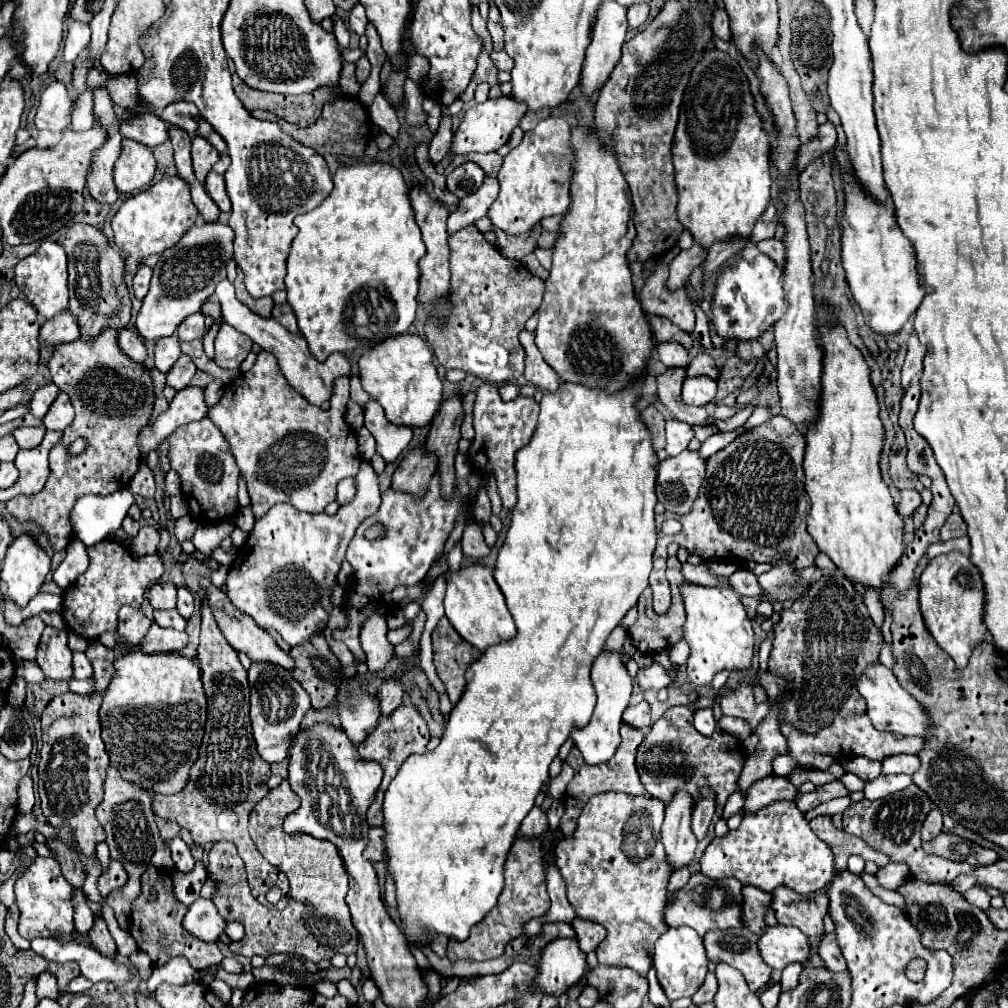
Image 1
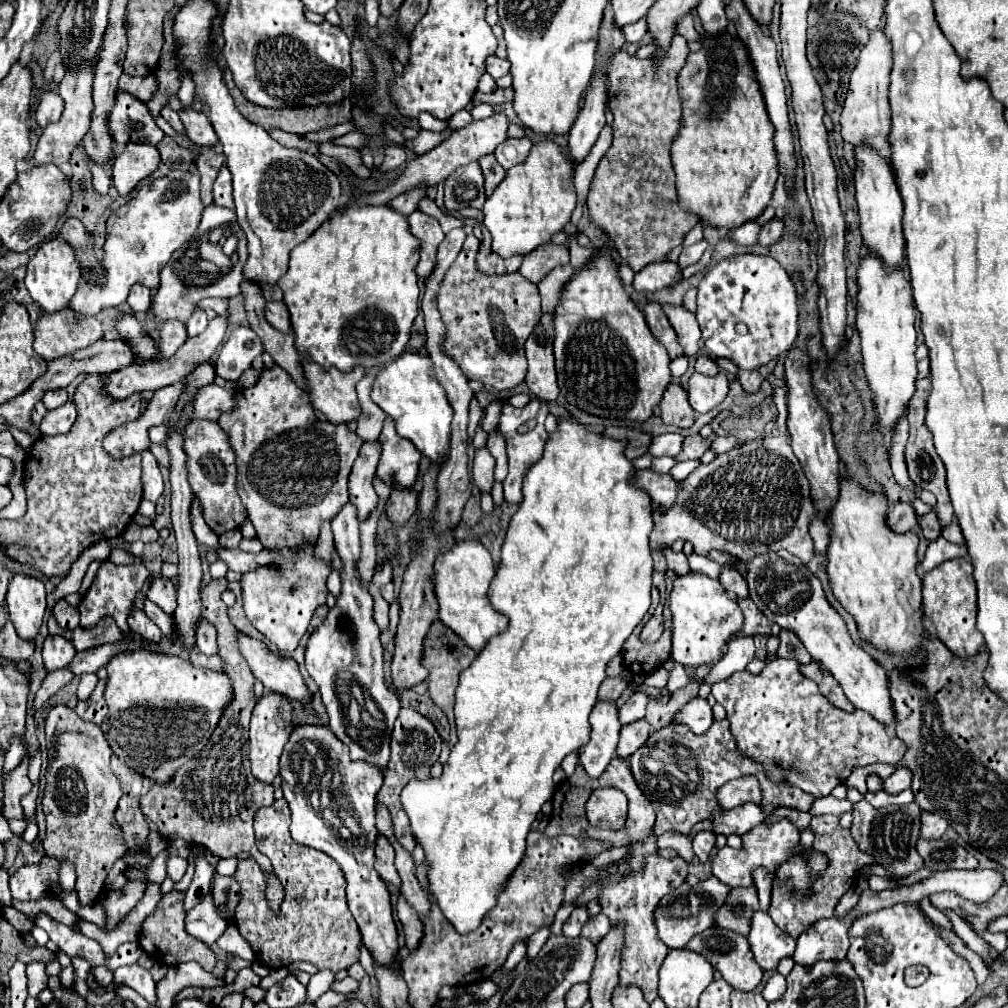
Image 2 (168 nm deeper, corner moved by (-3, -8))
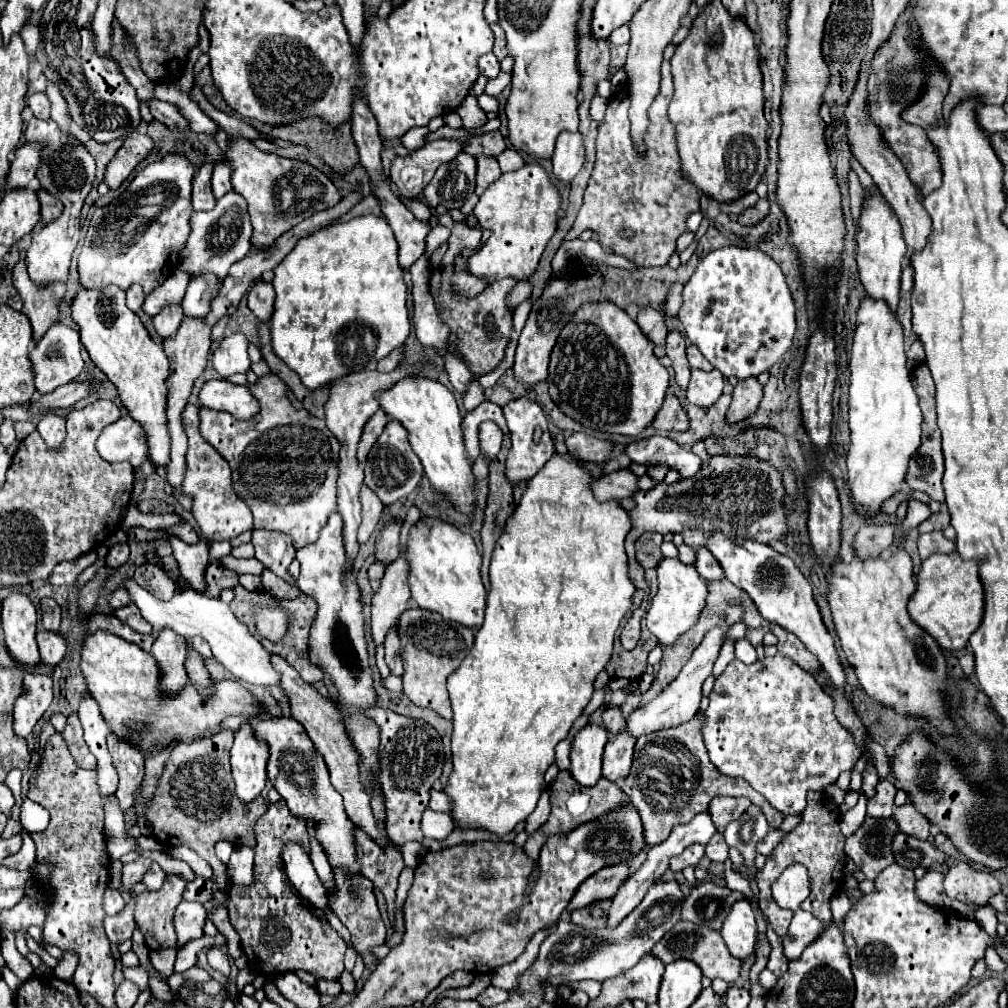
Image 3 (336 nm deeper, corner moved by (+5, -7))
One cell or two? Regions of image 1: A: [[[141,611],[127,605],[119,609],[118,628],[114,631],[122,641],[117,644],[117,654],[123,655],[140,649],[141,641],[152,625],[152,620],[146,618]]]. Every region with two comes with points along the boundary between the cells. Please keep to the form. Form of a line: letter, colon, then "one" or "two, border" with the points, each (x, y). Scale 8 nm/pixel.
A: one

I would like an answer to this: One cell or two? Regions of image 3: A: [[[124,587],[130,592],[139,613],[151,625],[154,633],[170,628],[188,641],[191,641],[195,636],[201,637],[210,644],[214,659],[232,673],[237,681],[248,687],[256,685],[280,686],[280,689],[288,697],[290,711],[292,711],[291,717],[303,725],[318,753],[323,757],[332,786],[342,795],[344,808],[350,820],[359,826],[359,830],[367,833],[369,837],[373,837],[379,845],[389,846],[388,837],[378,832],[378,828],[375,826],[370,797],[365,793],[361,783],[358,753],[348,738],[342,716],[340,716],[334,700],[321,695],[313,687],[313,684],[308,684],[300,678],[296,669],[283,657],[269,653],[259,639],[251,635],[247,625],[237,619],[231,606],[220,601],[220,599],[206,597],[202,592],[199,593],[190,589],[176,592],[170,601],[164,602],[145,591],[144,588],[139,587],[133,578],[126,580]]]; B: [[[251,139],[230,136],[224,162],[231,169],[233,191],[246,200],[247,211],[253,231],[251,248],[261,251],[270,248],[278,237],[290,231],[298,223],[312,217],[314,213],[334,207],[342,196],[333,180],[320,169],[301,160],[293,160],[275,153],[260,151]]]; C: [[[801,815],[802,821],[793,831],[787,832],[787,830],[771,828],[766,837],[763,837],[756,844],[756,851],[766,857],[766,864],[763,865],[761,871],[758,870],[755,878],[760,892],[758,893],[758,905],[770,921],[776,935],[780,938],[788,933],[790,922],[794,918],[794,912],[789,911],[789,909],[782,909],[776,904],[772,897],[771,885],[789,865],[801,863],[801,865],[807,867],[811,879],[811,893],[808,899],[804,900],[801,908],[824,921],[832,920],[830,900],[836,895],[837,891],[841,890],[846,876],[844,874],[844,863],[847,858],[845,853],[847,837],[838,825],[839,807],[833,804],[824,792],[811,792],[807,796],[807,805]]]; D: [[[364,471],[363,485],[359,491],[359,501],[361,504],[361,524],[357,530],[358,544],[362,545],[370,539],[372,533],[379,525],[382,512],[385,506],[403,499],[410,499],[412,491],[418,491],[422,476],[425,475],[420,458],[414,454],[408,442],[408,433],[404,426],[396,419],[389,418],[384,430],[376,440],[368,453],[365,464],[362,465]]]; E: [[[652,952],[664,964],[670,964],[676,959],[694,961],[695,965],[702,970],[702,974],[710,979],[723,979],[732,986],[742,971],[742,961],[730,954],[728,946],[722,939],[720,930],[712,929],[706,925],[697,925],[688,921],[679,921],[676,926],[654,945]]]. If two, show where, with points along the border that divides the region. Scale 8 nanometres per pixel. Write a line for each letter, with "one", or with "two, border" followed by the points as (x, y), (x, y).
A: two, border (272, 655), (269, 660), (278, 673), (279, 685)
B: one
C: two, border (789, 832), (777, 845), (767, 858)
D: two, border (363, 484), (378, 497), (384, 506)
E: one

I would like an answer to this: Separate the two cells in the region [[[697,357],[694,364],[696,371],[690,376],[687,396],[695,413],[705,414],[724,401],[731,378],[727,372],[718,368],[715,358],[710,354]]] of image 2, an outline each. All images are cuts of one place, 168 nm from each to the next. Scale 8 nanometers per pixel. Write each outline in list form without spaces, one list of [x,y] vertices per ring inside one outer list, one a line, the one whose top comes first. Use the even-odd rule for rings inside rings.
[[[710,354],[708,355],[702,355],[697,356],[696,358],[696,364],[694,364],[694,368],[696,369],[696,372],[699,372],[699,374],[704,374],[705,376],[716,376],[719,371],[721,371],[720,368],[718,368],[718,364],[715,361],[715,358],[711,357]]]
[[[722,370],[716,376],[705,376],[695,371],[689,380],[687,396],[690,406],[696,414],[705,414],[724,401],[731,378]]]

